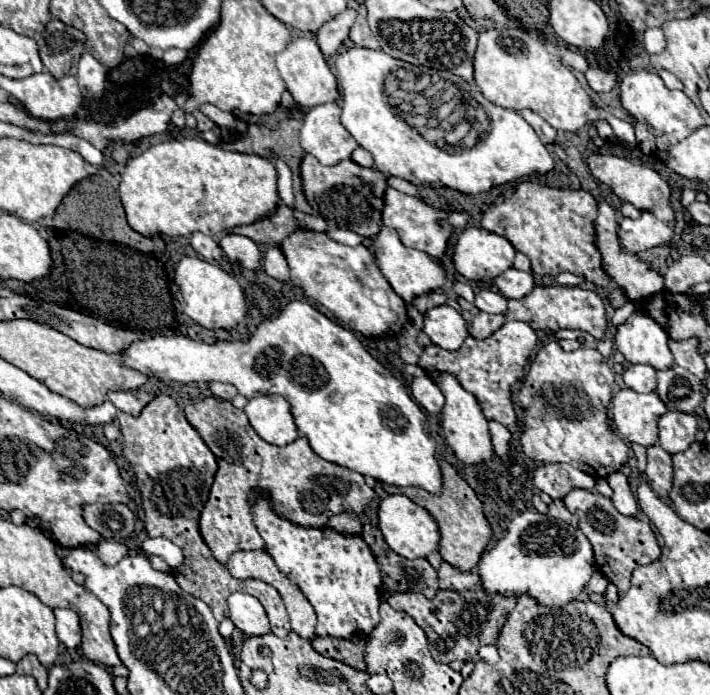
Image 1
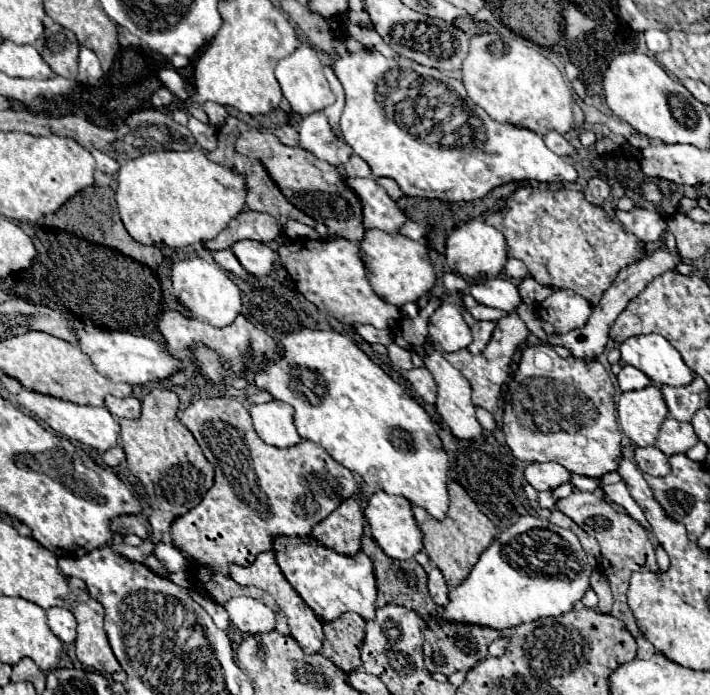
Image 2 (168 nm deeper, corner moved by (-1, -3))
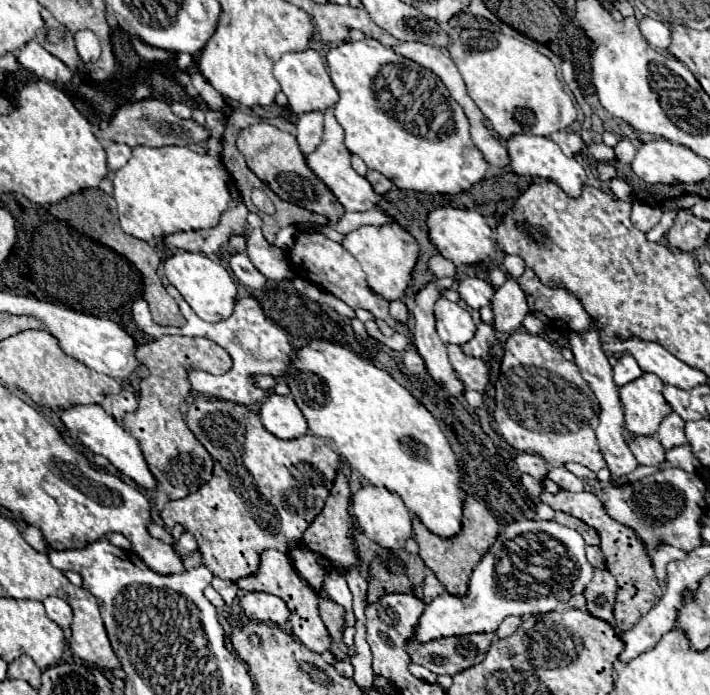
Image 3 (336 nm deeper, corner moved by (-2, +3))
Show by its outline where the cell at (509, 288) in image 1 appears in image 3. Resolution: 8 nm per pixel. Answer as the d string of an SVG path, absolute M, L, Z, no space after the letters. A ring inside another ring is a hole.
M466 277L458 283L458 293L472 309L480 309L484 305L490 305L490 301L496 293L496 287L486 279Z

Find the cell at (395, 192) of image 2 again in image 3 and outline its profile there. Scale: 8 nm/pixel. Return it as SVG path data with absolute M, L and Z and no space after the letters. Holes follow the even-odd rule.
M368 171L366 179L370 181L372 189L374 189L378 195L384 195L384 193L388 193L388 191L394 187L392 181L388 181L388 177L384 177L382 173L376 173L376 171Z

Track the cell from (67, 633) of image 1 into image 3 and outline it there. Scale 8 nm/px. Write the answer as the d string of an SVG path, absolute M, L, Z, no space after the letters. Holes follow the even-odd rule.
M48 597L44 599L44 607L46 607L48 617L62 629L68 629L72 625L72 607L64 599Z

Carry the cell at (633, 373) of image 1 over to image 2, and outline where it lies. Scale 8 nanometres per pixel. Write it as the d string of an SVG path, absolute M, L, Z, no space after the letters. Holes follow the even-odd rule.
M625 365L621 369L621 373L617 375L617 385L621 391L637 391L637 389L647 387L649 383L651 383L651 379L631 365Z

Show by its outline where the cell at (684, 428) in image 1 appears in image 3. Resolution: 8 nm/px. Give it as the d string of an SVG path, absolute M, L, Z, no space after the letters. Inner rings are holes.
M670 413L662 419L658 429L658 441L664 445L664 449L674 449L680 445L688 445L688 439L684 435L686 421L682 417L676 417L676 413Z

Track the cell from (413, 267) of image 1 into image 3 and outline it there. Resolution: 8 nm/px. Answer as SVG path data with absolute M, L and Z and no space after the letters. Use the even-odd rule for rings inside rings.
M398 223L380 225L380 227L364 225L364 227L350 231L344 237L342 245L346 251L350 251L360 261L360 265L366 273L368 285L374 293L378 293L386 301L404 297L406 289L412 283L412 271L414 271L414 267L418 263L418 255L420 255L418 241L406 229L402 229Z

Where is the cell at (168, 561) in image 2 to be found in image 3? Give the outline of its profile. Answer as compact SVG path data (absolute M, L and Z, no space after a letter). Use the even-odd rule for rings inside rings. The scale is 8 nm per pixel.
M182 533L180 539L176 541L174 545L174 551L184 559L184 557L190 557L198 551L198 545L196 545L196 539L190 535L190 533Z

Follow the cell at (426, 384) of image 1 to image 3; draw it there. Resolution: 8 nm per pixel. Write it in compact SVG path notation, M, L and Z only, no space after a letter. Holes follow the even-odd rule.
M408 349L408 351L404 353L404 365L406 365L406 369L412 371L414 375L422 375L422 373L426 371L424 359L422 359L414 349Z

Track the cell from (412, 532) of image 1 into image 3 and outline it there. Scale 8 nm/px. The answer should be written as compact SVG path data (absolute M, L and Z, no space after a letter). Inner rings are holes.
M366 485L358 489L352 495L352 515L358 519L358 525L364 529L364 533L384 549L402 549L406 539L412 537L412 515L408 507L396 493L388 491L386 487Z

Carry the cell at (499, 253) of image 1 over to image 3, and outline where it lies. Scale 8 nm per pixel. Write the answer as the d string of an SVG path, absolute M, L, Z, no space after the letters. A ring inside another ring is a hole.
M440 207L428 215L428 233L430 241L436 245L438 253L452 261L454 265L474 265L474 263L488 263L496 257L496 245L492 239L492 229L486 225L486 219L470 209L454 209L454 207Z

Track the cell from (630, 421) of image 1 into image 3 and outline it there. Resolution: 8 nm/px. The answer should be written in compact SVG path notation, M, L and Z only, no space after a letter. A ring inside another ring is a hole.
M644 373L636 381L620 387L620 401L624 409L626 429L636 435L652 437L660 421L672 413L672 407L662 397L664 383L652 373Z

